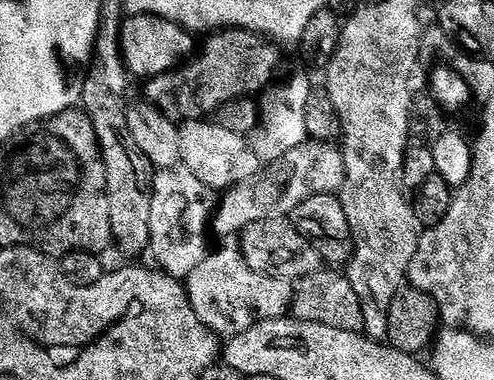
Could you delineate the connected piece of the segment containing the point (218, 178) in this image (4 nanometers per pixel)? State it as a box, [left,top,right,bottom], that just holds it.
[179,120,259,192]

